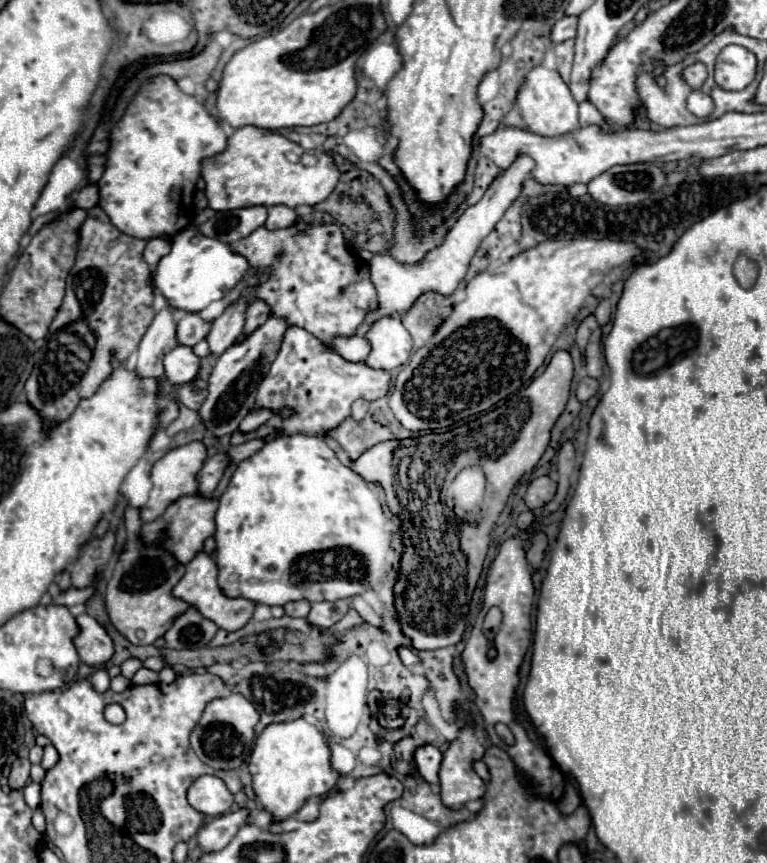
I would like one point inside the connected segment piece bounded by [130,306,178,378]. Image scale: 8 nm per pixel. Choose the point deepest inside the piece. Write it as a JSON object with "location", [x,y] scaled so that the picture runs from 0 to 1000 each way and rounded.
{"location":[209,392]}

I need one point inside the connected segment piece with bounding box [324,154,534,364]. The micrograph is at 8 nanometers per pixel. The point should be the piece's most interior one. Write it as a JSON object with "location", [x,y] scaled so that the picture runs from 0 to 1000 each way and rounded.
{"location":[519,331]}

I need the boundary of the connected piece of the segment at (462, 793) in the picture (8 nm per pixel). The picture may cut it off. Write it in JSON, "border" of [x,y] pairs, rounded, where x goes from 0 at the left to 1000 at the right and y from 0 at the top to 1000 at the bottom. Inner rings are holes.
{"border":[[[608,841],[579,871],[574,888],[574,922],[581,936],[600,939],[608,929],[631,920],[631,906],[615,890],[615,881],[628,878],[631,864],[621,857],[618,846]]]}

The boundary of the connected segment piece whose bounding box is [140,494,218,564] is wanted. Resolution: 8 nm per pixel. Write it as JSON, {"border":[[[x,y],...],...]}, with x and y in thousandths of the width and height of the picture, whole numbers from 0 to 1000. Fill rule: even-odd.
{"border":[[[248,572],[248,575],[237,575],[235,579],[229,579],[219,593],[214,598],[209,598],[201,605],[193,605],[185,610],[183,621],[193,628],[214,628],[216,635],[229,644],[229,649],[235,649],[237,654],[245,654],[256,640],[263,637],[263,630],[271,621],[279,619],[279,593],[284,589],[284,579],[282,577],[263,577],[261,572]]]}

